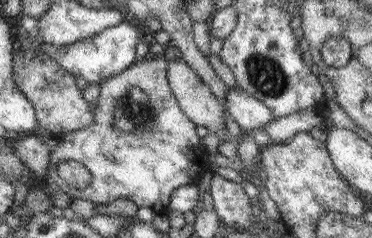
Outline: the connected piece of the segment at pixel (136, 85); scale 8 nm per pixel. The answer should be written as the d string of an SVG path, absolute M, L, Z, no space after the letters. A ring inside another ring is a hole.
M164 53L163 55L151 56L148 60L137 61L132 66L129 66L127 70L123 70L121 74L115 74L109 78L106 78L103 82L100 82L100 85L100 95L98 99L93 102L92 107L94 123L87 128L82 128L81 130L68 132L63 136L58 136L57 146L50 153L50 164L57 164L58 162L67 160L65 164L69 166L69 178L65 178L65 180L63 180L63 178L59 177L57 170L55 170L55 172L51 172L51 174L46 174L46 177L55 182L61 190L65 190L71 199L91 201L99 208L107 206L109 203L121 198L134 202L137 207L145 206L145 208L151 208L151 211L153 211L154 214L168 212L171 193L174 190L177 190L180 186L199 184L201 174L205 173L207 170L210 170L210 163L207 159L209 154L202 146L202 138L196 133L196 124L193 124L193 121L189 120L189 117L181 110L176 96L172 93L167 78L167 59L164 57ZM75 160L77 160L77 162L81 162L81 164L84 164L84 166L89 169L92 174L91 183L86 188L77 189L77 162L75 162Z

